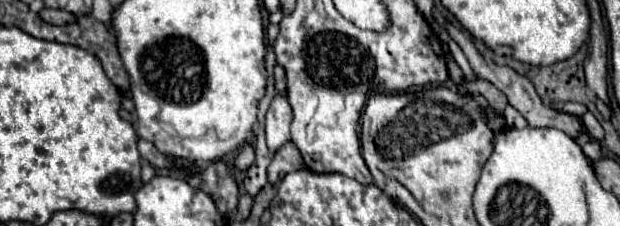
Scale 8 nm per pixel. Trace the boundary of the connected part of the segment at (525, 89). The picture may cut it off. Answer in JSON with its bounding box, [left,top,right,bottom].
[447,23,583,139]

